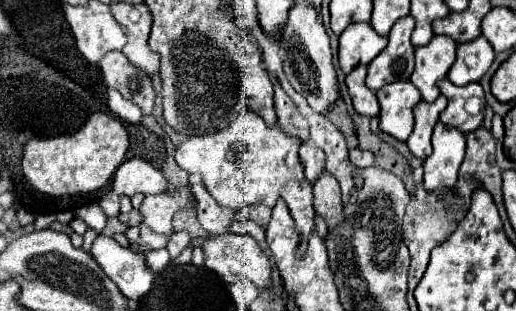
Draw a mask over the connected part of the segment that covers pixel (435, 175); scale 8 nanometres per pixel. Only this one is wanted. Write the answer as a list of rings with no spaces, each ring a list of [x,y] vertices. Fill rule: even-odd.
[[[439,121],[433,131],[433,153],[423,163],[425,187],[427,189],[437,189],[441,185],[453,187],[463,157],[465,157],[465,135],[451,127],[445,127]]]

